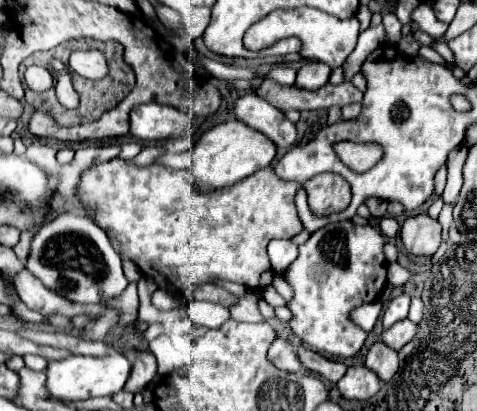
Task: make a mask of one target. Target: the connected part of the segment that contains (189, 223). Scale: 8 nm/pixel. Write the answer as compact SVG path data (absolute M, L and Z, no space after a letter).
M114 158L84 172L78 190L82 202L98 208L98 214L94 216L96 224L112 232L112 236L120 242L122 254L130 258L144 276L152 278L158 288L176 294L184 308L198 284L214 282L216 278L244 284L248 288L264 288L272 282L270 260L266 254L268 242L272 238L292 238L302 230L294 206L296 188L298 184L280 180L268 166L242 180L242 186L238 184L236 188L226 188L224 192L212 192L212 196L200 196L200 192L192 188L192 180L188 180L188 170L168 170L156 164L136 168L128 166L126 160Z

